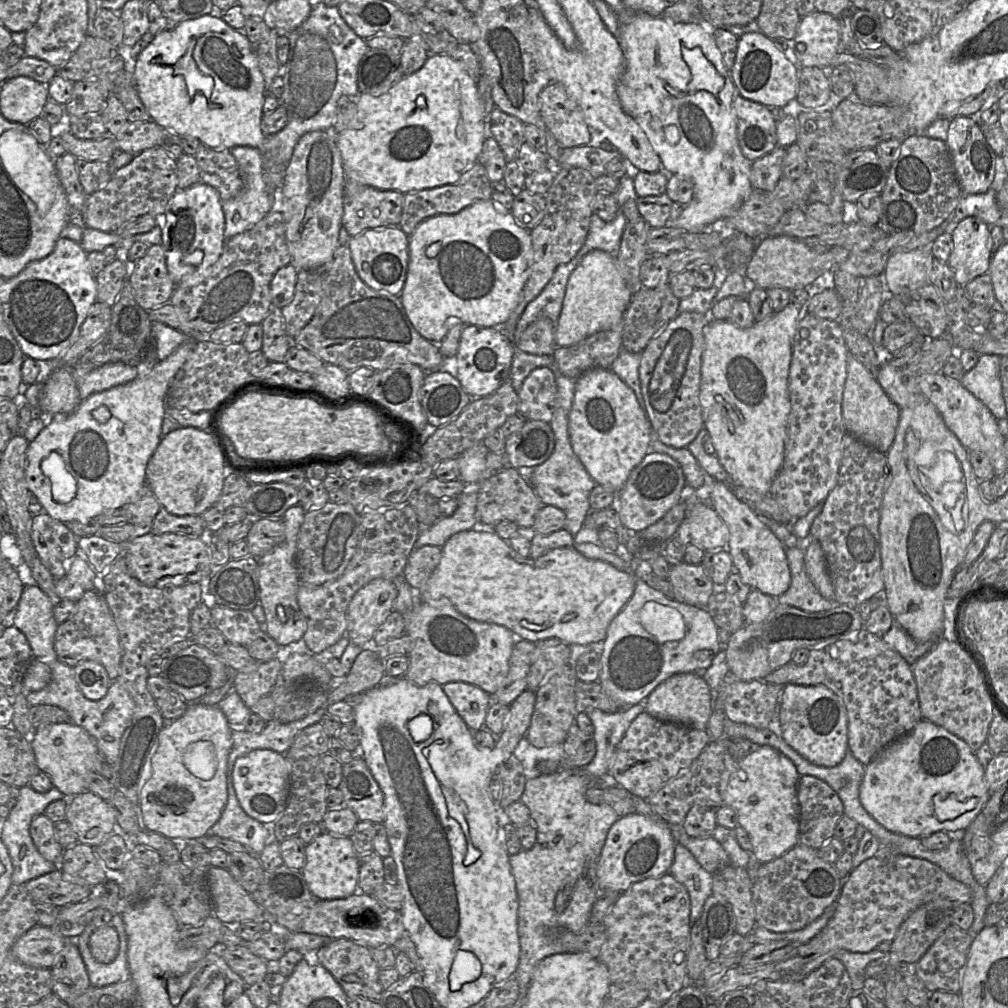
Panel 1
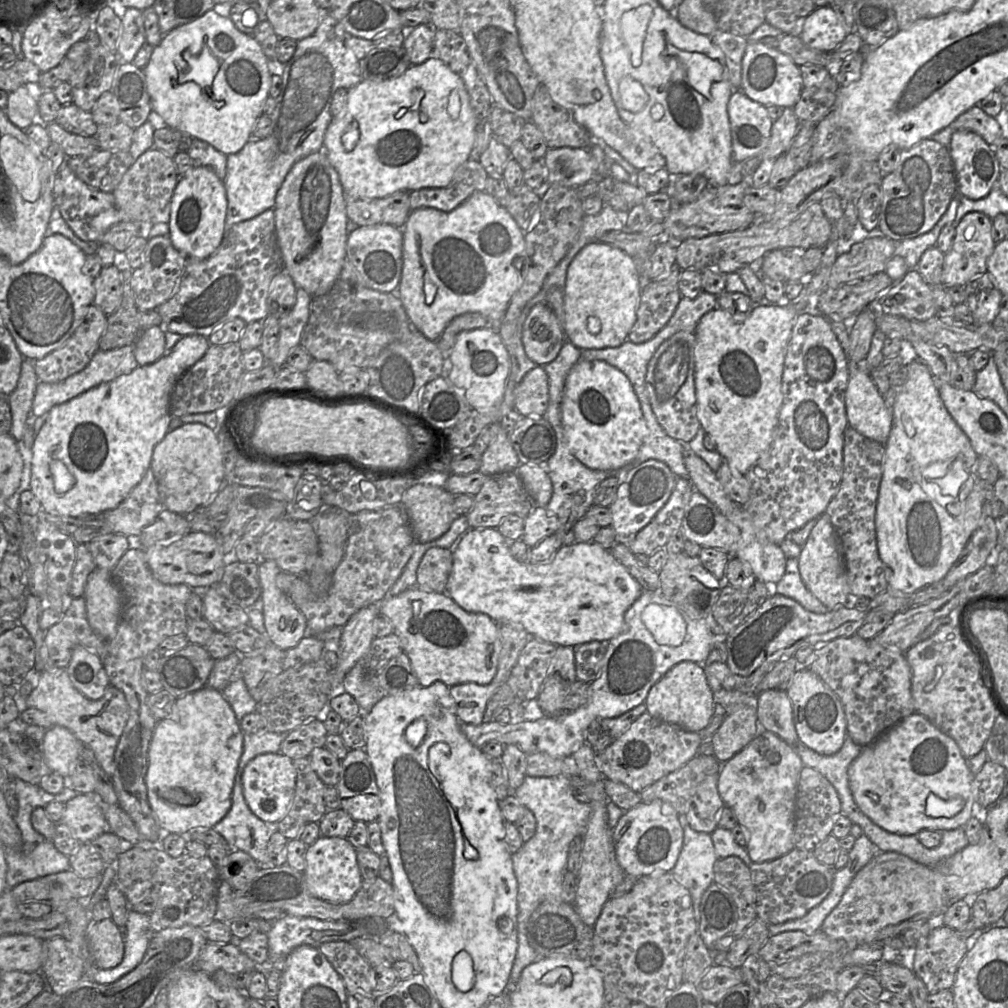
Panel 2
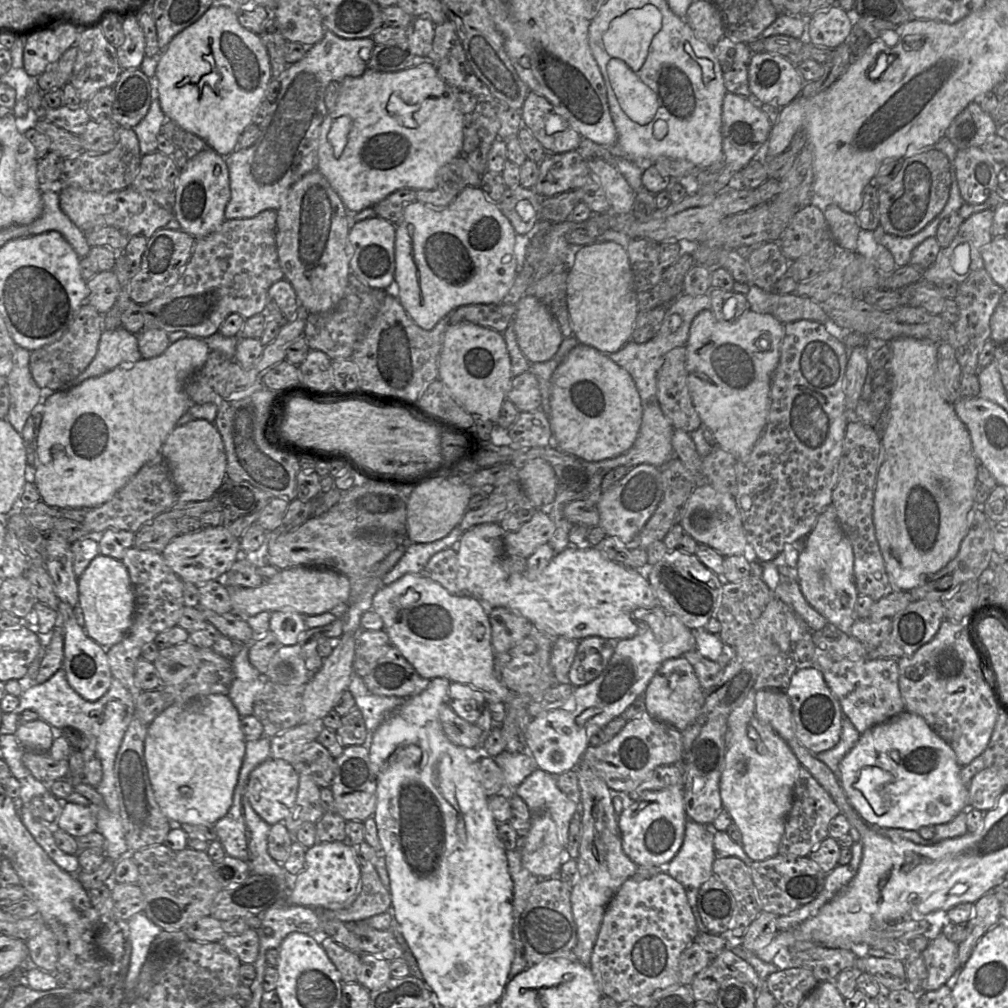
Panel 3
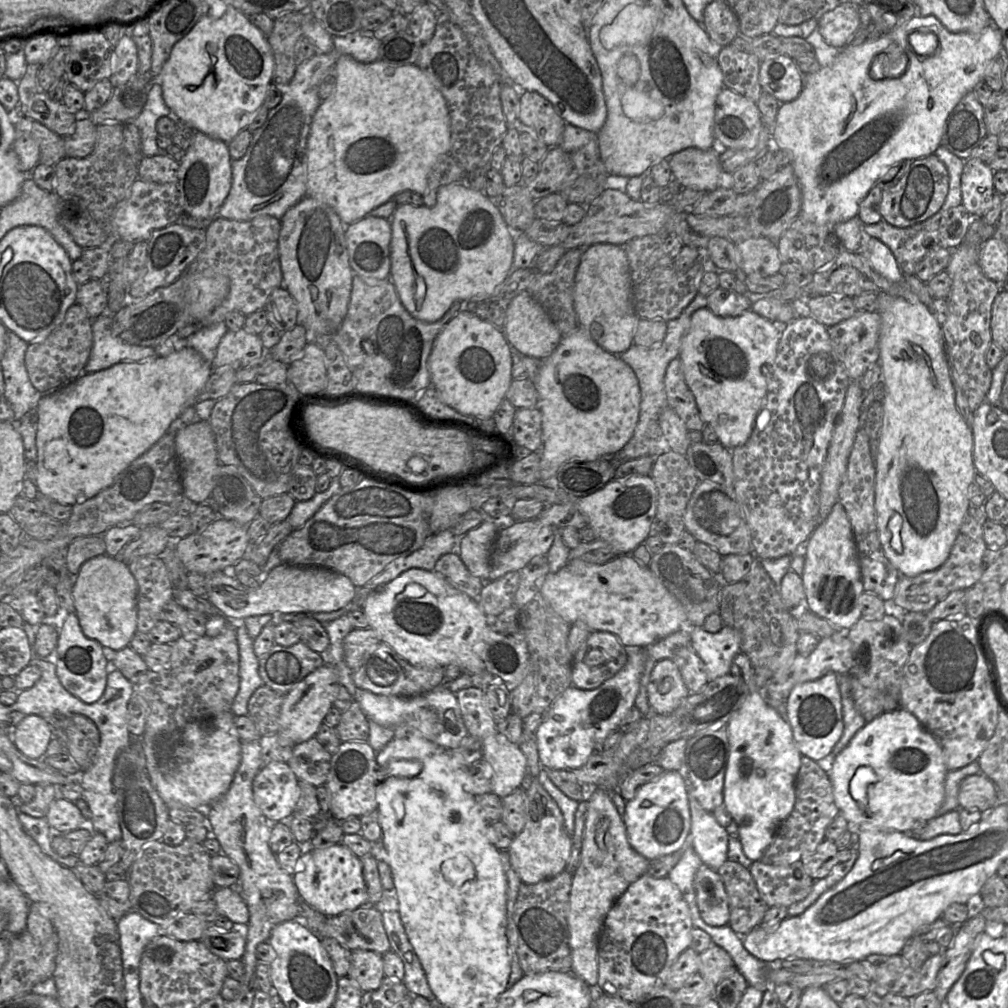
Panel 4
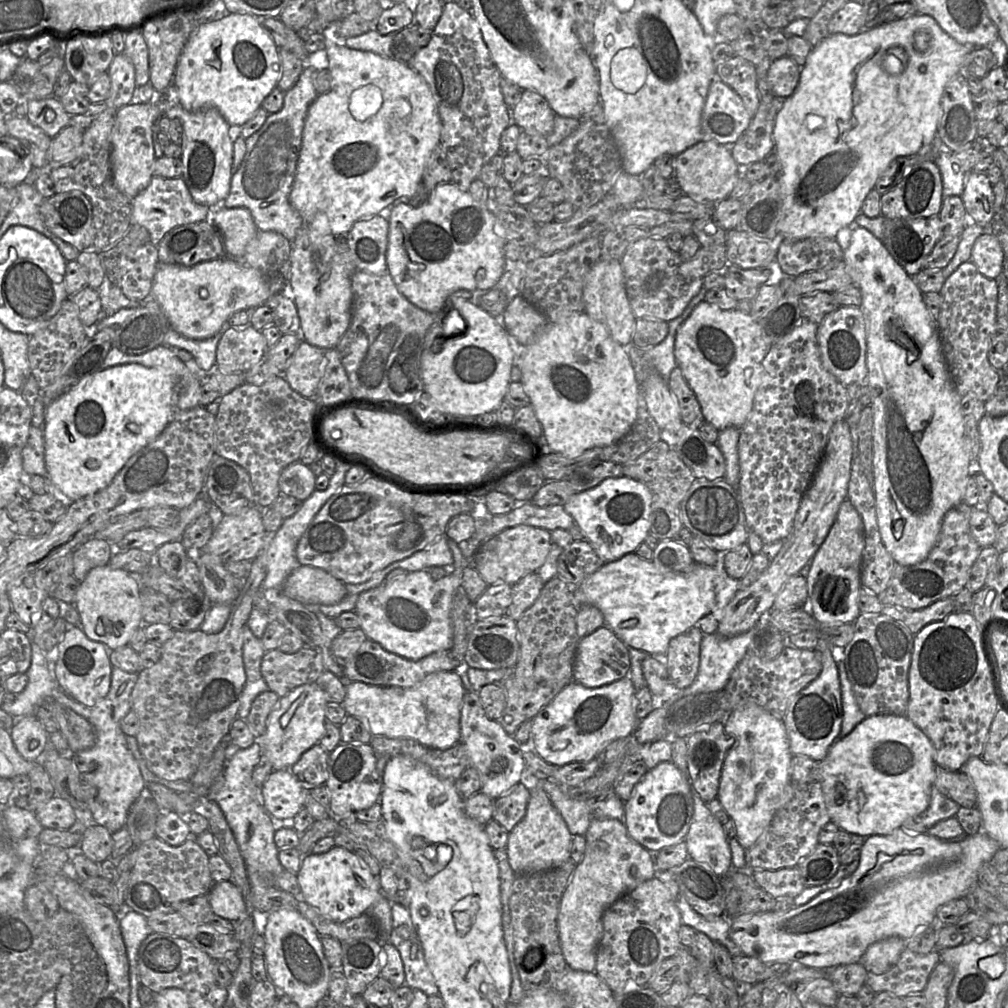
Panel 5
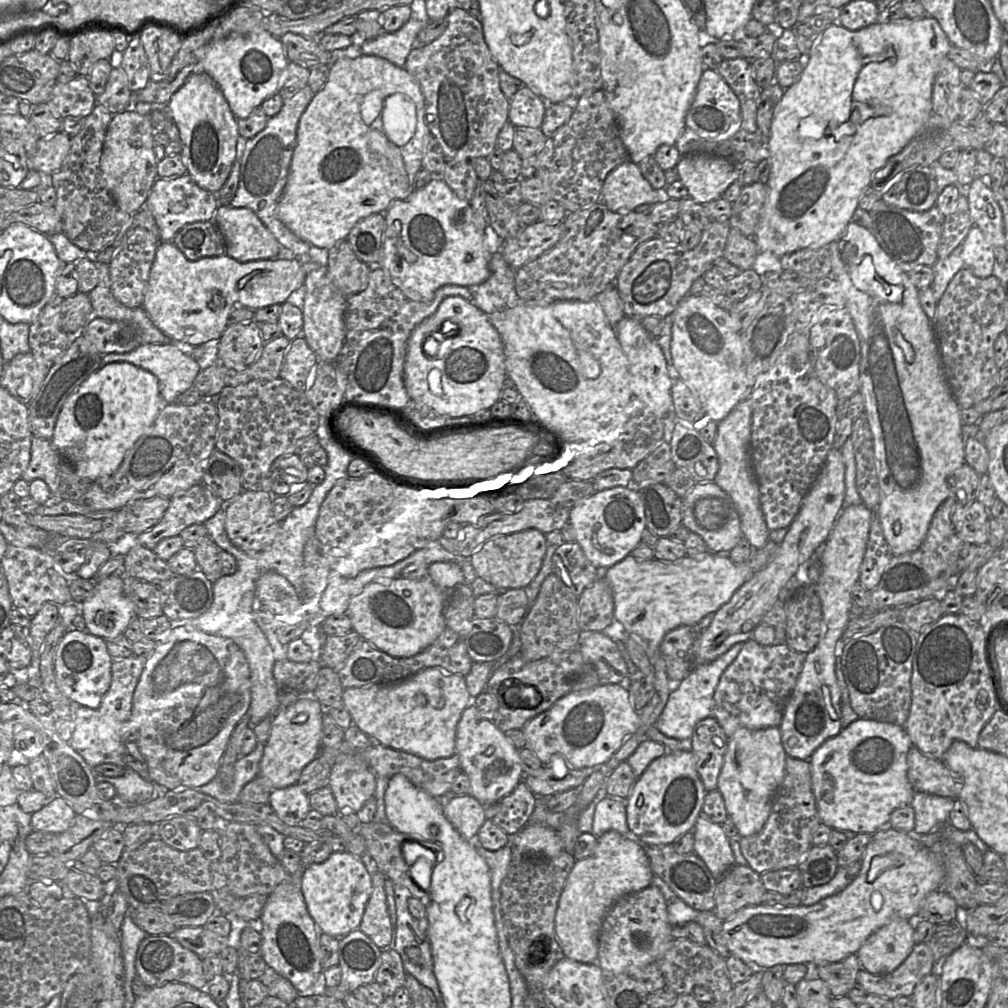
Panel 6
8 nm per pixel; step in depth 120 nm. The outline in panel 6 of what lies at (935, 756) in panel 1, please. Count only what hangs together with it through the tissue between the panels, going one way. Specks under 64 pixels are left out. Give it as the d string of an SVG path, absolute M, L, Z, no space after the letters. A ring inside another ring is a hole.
M858 719L838 735L824 741L808 759L812 791L821 823L841 832L857 834L874 834L889 825L892 812L911 805L915 794L907 777L907 755L912 747L904 727L868 719Z

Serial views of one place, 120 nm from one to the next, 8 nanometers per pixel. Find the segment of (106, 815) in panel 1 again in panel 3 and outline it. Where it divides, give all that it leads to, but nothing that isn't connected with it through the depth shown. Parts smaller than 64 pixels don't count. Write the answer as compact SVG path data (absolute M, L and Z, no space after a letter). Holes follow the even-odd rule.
M63 802L62 811L55 823L73 837L86 835L96 830L94 808L72 802Z

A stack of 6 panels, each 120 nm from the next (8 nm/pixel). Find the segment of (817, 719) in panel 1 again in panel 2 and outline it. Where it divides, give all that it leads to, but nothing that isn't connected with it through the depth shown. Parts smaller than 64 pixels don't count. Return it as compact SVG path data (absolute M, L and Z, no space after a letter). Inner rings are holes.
M799 667L786 692L792 702L793 722L799 741L821 755L837 753L847 736L847 720L838 696L807 667Z

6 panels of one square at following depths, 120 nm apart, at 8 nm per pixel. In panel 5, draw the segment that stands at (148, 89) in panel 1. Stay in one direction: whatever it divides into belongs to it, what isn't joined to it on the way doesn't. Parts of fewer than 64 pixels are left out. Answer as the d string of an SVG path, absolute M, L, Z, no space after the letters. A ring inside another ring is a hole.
M232 13L221 20L193 29L179 56L172 89L177 100L187 111L216 108L233 129L236 137L239 135L239 128L255 115L264 98L277 86L281 72L279 49L257 18L251 14Z

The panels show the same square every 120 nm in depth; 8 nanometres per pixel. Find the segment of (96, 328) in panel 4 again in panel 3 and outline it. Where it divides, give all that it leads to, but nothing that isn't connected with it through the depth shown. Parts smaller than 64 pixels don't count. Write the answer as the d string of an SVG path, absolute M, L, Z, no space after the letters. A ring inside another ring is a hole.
M120 327L113 331L103 330L98 349L90 365L68 386L76 386L88 378L103 375L123 363L135 363L141 359L137 336Z

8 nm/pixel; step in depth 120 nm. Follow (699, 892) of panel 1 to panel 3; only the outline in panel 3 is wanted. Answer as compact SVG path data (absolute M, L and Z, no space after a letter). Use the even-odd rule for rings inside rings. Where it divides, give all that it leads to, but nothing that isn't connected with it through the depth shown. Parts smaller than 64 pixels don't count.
M687 819L685 824L684 841L681 848L673 859L665 866L666 871L672 878L679 882L687 896L688 903L693 913L698 933L707 933L707 928L703 925L697 908L697 895L701 885L713 874L713 862L717 858L714 848L714 832L717 830L711 825L702 825L691 819Z

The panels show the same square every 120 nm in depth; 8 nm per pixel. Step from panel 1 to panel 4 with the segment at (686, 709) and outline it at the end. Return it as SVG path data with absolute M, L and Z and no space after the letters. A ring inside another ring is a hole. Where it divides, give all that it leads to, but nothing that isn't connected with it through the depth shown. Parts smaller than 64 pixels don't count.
M672 659L655 663L647 686L649 705L655 713L665 715L673 712L689 694Z

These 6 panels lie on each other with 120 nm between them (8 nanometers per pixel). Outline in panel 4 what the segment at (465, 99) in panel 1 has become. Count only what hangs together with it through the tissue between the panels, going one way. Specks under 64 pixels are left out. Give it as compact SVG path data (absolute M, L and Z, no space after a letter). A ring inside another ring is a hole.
M341 54L335 71L334 92L321 101L310 126L306 196L331 207L345 225L350 225L400 192L425 193L432 167L441 156L449 154L450 116L443 95L416 64L393 65L379 59L361 63Z

